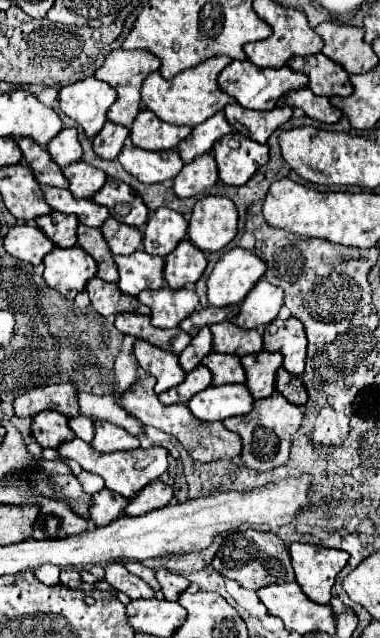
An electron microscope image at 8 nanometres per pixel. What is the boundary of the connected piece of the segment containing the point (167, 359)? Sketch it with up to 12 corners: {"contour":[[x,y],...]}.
{"contour":[[136,339],[138,365],[156,377],[156,393],[182,383],[178,355]]}

